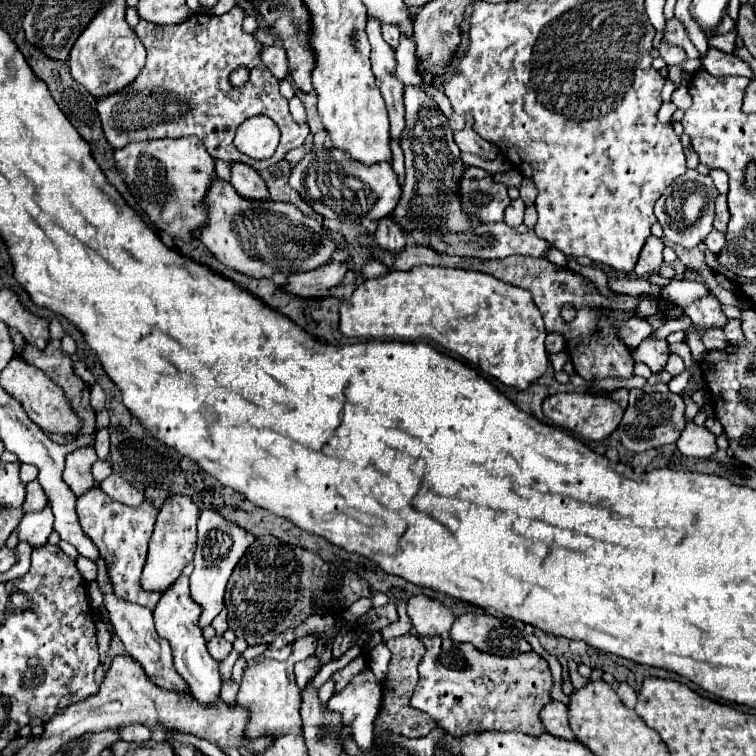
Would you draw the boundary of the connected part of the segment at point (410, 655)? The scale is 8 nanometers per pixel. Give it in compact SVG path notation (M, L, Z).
M407 633L407 635L401 635L401 637L389 639L387 641L387 647L391 651L391 663L389 663L389 675L381 683L383 705L381 705L381 711L377 715L375 727L377 727L377 731L381 727L381 729L389 729L391 733L405 735L405 737L423 737L423 735L431 733L437 727L435 719L431 719L423 711L417 711L415 707L411 707L411 695L413 695L415 685L417 685L417 679L419 679L417 665L421 661L423 653L425 653L425 645L421 643L419 637Z

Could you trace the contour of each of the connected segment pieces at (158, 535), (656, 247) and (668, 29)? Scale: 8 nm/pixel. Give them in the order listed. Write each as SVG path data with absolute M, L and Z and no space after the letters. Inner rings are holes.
M173 495L167 499L159 511L155 531L149 541L149 555L147 563L141 575L141 587L145 591L157 591L163 593L167 587L175 583L175 579L181 575L181 571L193 561L195 553L195 539L197 539L197 519L199 519L199 509L197 505L185 497L185 495Z
M653 235L647 239L647 243L645 243L643 251L641 251L641 257L639 257L637 265L635 265L635 273L637 273L639 277L651 275L651 273L655 273L655 271L663 265L663 257L661 257L663 247L665 247L665 245L663 245L661 239L657 239L657 237L653 237Z
M667 19L667 21L665 21L665 29L663 29L659 35L661 35L661 39L665 39L667 43L681 45L681 47L687 51L687 57L691 57L691 59L697 57L697 49L695 49L693 43L689 41L685 27L683 27L677 19Z

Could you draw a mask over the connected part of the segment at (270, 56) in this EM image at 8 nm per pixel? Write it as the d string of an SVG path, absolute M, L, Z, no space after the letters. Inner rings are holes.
M265 45L259 53L261 61L267 65L267 69L277 77L277 79L283 79L289 71L287 67L287 55L285 55L285 49L283 47L277 47L277 45Z

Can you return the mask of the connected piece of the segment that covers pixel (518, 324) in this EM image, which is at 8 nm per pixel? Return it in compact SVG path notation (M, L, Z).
M421 265L409 271L391 271L385 277L367 279L355 289L351 299L347 299L341 309L339 329L347 337L365 339L429 339L449 353L463 357L487 375L499 379L503 385L515 389L527 389L531 383L541 379L549 367L541 313L533 307L533 297L521 287L501 283L493 275L465 269L445 269Z

